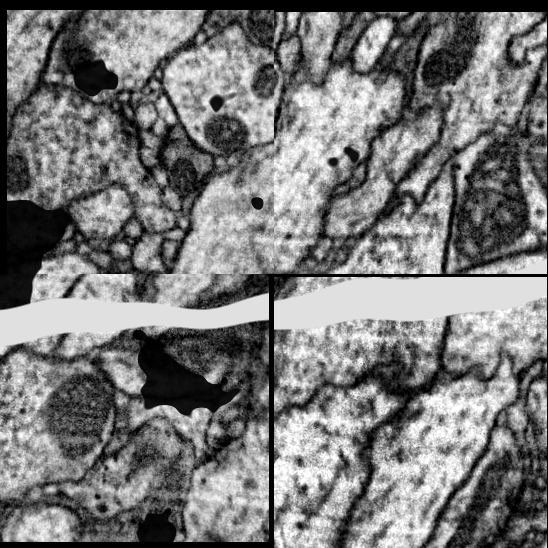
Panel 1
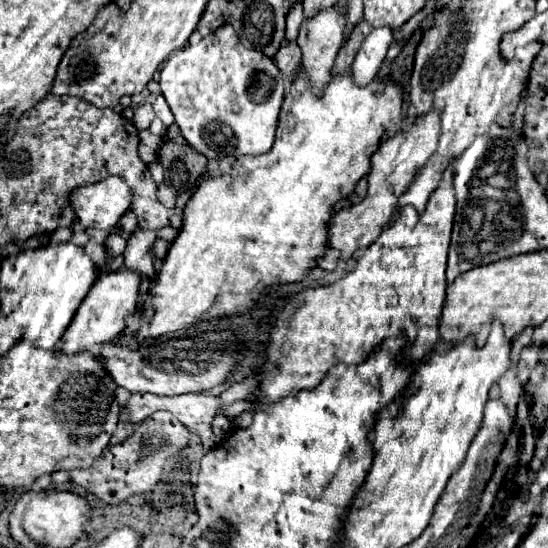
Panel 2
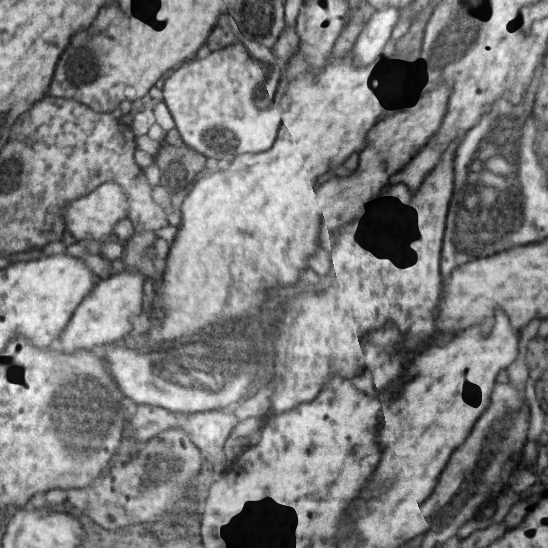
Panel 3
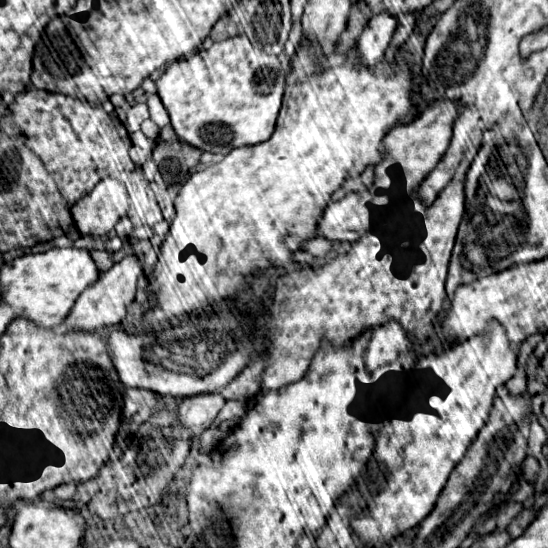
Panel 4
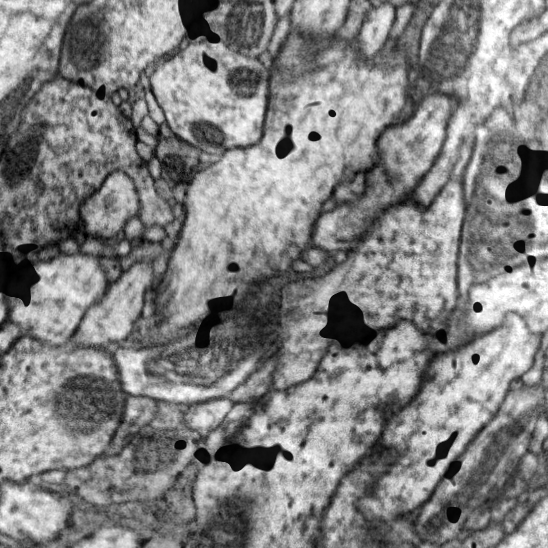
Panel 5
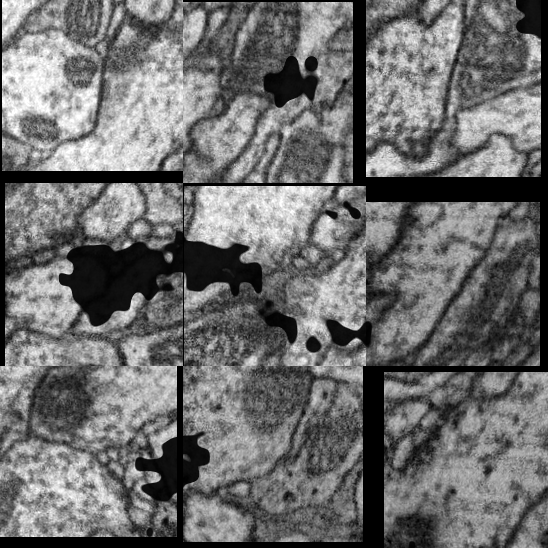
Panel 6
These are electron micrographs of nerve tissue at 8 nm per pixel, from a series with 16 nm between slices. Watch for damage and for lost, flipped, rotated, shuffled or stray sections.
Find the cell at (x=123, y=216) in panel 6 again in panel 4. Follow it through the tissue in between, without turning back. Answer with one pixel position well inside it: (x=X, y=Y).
(x=97, y=214)

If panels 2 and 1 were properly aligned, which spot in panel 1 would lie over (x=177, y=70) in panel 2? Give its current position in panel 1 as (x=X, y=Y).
(x=181, y=69)

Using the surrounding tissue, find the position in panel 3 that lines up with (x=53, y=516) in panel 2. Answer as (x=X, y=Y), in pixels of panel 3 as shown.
(x=46, y=537)

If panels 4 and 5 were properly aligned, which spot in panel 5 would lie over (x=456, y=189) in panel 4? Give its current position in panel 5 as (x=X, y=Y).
(x=452, y=192)

